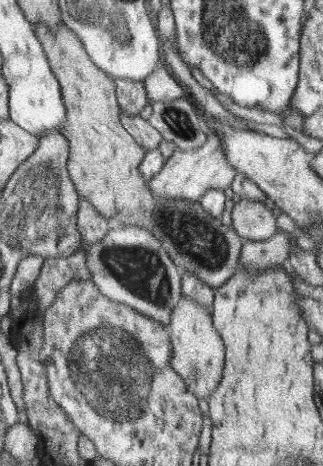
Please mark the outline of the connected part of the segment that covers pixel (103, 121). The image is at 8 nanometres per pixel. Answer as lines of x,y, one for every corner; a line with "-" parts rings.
36,22
33,26
60,82
62,100
66,106
66,122
59,132
69,140
70,176
83,200
90,202
104,218
115,218
124,226
136,225
150,230
180,272
188,272
188,275
202,280
212,290
220,289
240,266
243,246
240,234
206,211
199,201
158,199
152,195
148,181
140,172
145,148
118,118
114,80
102,72
96,62
90,62
82,42
72,34
68,24
62,24
54,30
42,22

